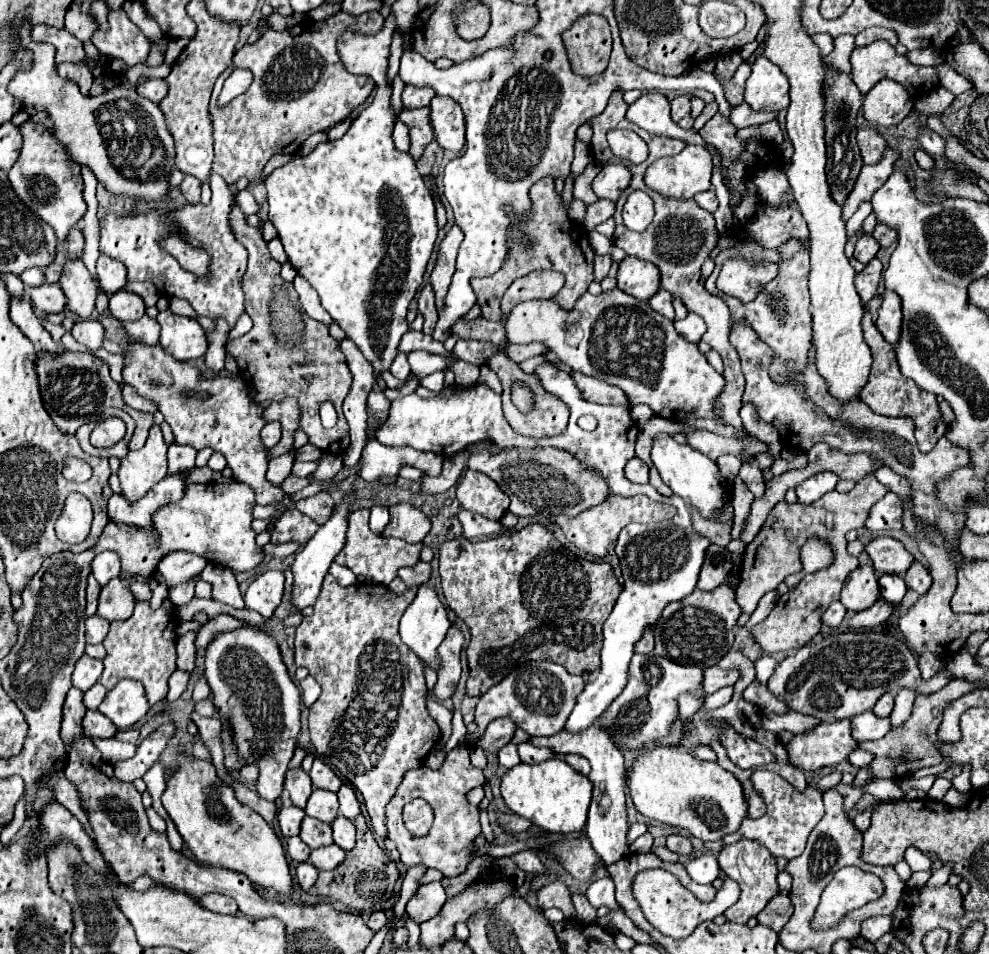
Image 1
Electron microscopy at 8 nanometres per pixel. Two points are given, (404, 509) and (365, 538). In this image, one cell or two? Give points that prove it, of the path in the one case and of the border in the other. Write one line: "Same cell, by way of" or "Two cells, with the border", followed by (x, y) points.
Two cells, with the border (381, 535), (384, 538), (401, 538), (402, 540), (405, 540), (409, 543), (423, 542)

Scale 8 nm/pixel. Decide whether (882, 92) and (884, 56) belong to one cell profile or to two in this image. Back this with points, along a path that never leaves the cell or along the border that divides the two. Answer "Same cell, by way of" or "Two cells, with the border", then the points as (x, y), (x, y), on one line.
Two cells, with the border (865, 95), (880, 80), (889, 78), (902, 84), (908, 91), (908, 94), (915, 99)

